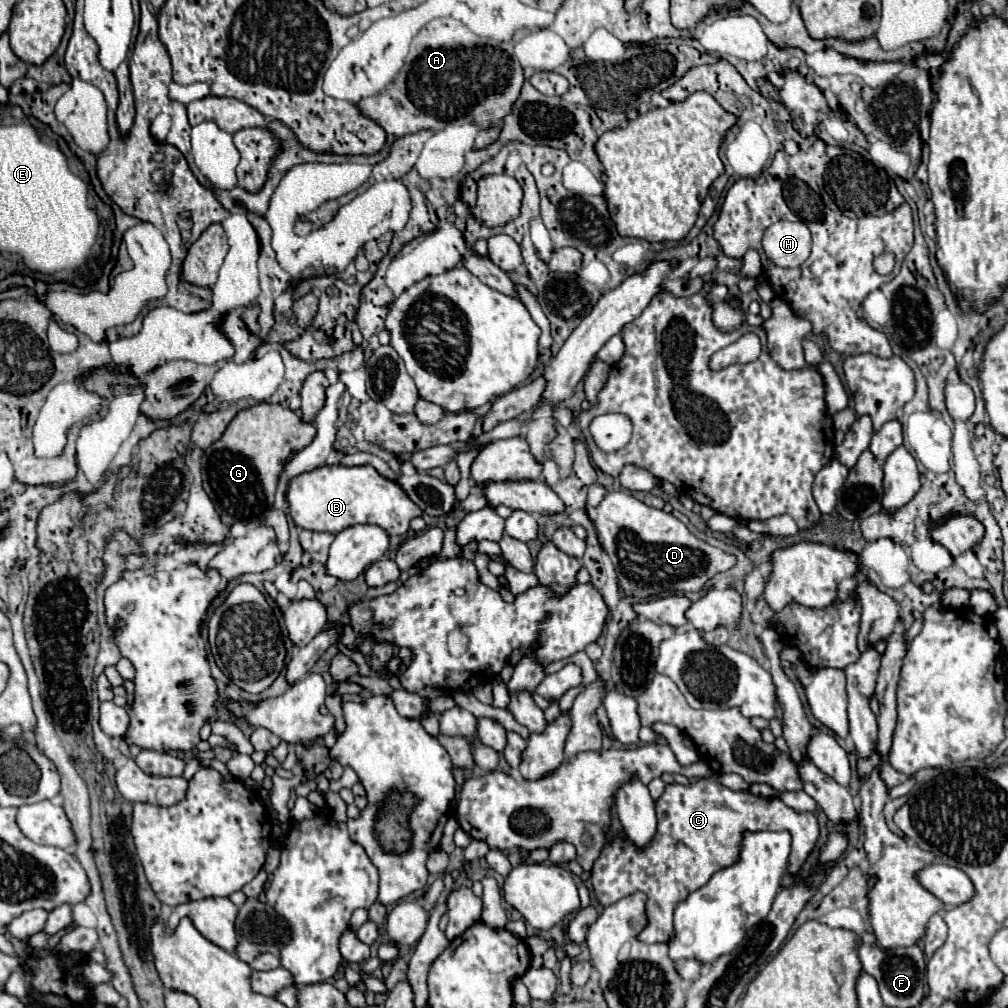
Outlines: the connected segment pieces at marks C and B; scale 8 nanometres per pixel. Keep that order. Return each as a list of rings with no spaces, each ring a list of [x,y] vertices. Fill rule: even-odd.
[[[701,778],[699,782],[689,784],[689,786],[671,784],[665,788],[665,794],[655,802],[655,806],[657,806],[659,826],[657,826],[657,834],[655,834],[653,842],[647,848],[637,850],[629,840],[613,840],[611,844],[607,844],[603,848],[601,856],[597,858],[597,862],[591,870],[591,884],[593,884],[593,890],[597,894],[599,904],[613,904],[613,902],[617,902],[617,900],[621,900],[633,892],[645,892],[649,896],[649,900],[647,900],[649,924],[639,934],[639,940],[649,942],[649,944],[669,942],[675,936],[673,934],[673,910],[677,908],[677,904],[681,900],[685,900],[691,892],[695,892],[703,884],[707,884],[707,880],[715,872],[719,872],[727,866],[733,866],[739,860],[743,834],[747,830],[749,832],[761,832],[761,830],[781,832],[781,830],[787,830],[791,834],[793,844],[791,844],[791,856],[789,856],[789,866],[787,866],[787,872],[791,876],[795,876],[803,868],[807,856],[813,852],[817,838],[819,838],[819,824],[817,824],[815,814],[811,814],[811,812],[799,814],[799,812],[791,810],[789,806],[785,806],[777,798],[761,798],[761,796],[755,796],[751,792],[733,792],[713,778]]]
[[[321,466],[303,472],[289,482],[287,490],[289,514],[299,528],[313,532],[339,534],[355,524],[381,526],[389,536],[403,536],[409,522],[423,516],[423,510],[393,480],[383,478],[373,466]]]

